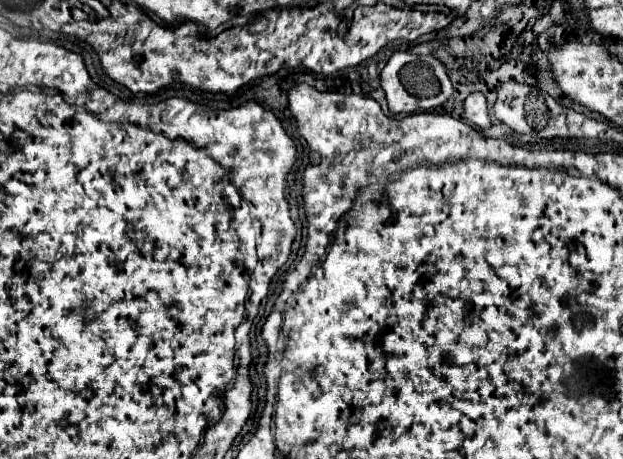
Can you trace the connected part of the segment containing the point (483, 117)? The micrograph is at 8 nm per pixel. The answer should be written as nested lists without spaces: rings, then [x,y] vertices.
[[[471,93],[465,99],[465,117],[481,127],[481,129],[489,129],[491,121],[489,121],[489,109],[487,109],[487,99],[483,93]]]

